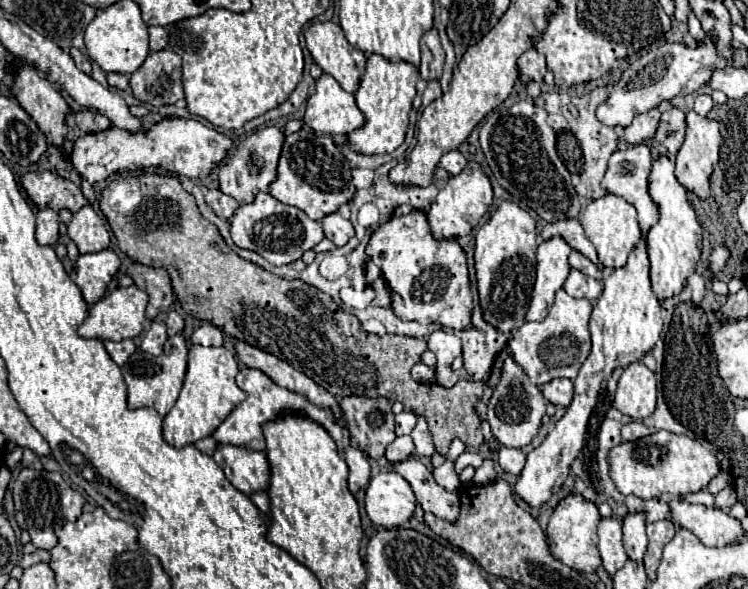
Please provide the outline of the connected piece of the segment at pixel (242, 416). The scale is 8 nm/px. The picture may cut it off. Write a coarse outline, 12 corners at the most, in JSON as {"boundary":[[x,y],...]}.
{"boundary":[[243,368],[247,394],[213,438],[265,450],[261,424],[285,410],[319,422],[339,452],[349,432],[329,410],[279,388],[259,370]]}

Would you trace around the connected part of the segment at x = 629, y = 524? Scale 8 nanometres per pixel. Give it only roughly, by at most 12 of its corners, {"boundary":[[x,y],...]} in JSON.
{"boundary":[[645,514],[625,516],[623,544],[629,560],[643,562]]}

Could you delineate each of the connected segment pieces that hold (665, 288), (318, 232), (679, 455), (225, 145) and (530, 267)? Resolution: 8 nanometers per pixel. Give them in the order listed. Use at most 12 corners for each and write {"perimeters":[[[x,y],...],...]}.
{"perimeters":[[[667,156],[653,162],[659,222],[645,234],[651,286],[679,294],[701,256],[703,228]],[[267,192],[231,220],[235,246],[283,266],[323,240],[303,210]],[[659,430],[609,452],[625,496],[687,496],[719,474],[697,438]],[[197,120],[141,134],[109,128],[75,140],[91,184],[161,166],[205,180],[233,142]],[[509,200],[475,236],[483,318],[523,324],[535,284],[535,220]]]}

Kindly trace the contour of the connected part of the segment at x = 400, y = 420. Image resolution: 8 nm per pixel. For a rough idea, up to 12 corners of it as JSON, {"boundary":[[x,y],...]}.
{"boundary":[[403,410],[395,416],[397,436],[411,434],[417,424],[413,412]]}

